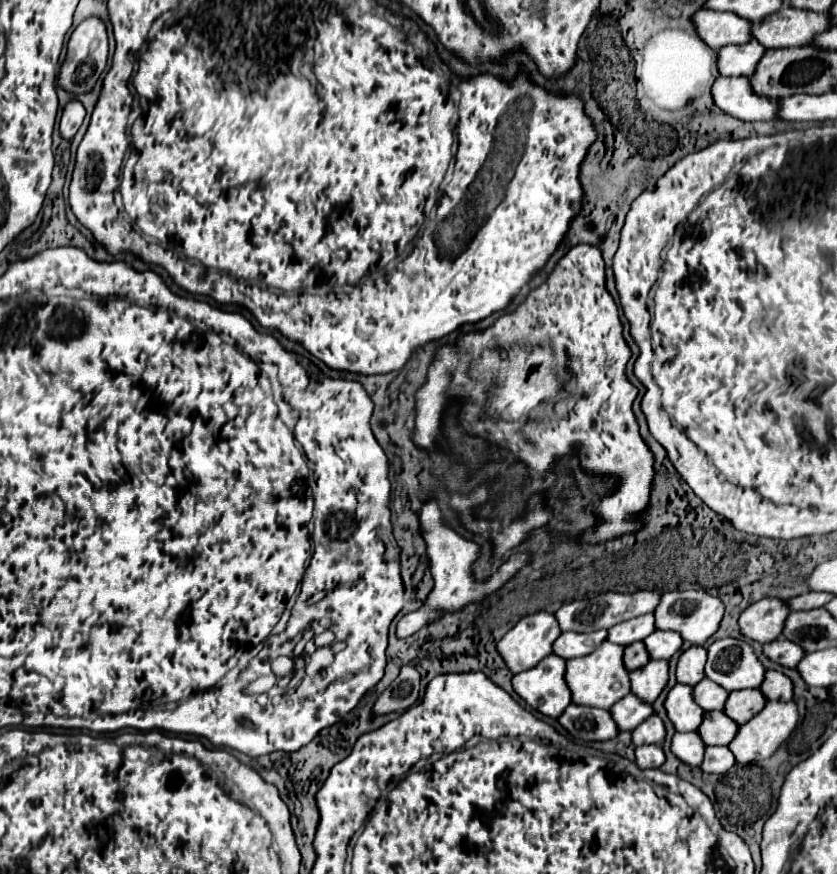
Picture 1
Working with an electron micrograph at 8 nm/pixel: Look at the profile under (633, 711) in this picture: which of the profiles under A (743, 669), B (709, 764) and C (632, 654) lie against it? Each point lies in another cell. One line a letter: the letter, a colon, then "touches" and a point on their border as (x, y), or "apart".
A: apart
B: apart
C: apart

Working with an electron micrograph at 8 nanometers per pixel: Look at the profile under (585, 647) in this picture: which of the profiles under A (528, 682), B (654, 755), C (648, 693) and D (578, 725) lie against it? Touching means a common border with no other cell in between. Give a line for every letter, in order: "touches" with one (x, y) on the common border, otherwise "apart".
A: touches (559, 655)
B: apart
C: apart
D: apart

